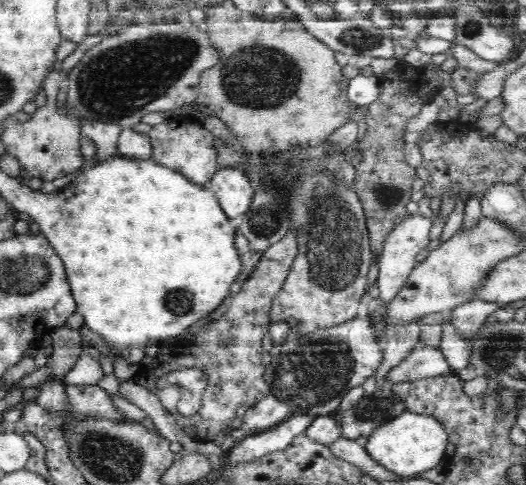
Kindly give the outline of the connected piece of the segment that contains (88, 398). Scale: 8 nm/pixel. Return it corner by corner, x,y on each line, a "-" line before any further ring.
68,385
65,391
72,404
74,418
98,417
108,421
124,421
125,415
118,409
110,394
99,385

